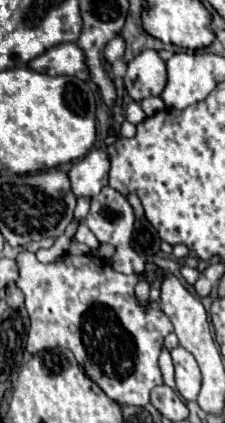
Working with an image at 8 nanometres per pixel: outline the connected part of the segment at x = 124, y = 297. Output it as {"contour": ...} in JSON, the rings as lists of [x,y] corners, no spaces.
{"contour":[[[24,250],[16,258],[18,264],[18,280],[16,286],[26,296],[26,310],[30,316],[30,330],[28,330],[28,342],[26,350],[30,354],[38,354],[44,348],[68,348],[78,364],[86,370],[88,378],[96,382],[108,398],[118,402],[120,406],[146,406],[150,400],[150,390],[154,386],[162,384],[162,374],[158,368],[158,356],[162,350],[164,338],[172,332],[170,320],[164,316],[158,304],[150,304],[148,310],[144,310],[134,296],[134,286],[138,280],[152,282],[156,274],[156,266],[146,262],[146,270],[142,274],[120,274],[116,272],[110,262],[86,254],[86,256],[72,256],[64,254],[52,264],[38,262],[36,254]]]}

